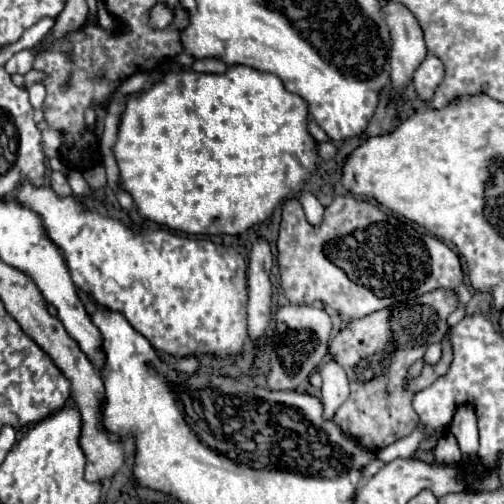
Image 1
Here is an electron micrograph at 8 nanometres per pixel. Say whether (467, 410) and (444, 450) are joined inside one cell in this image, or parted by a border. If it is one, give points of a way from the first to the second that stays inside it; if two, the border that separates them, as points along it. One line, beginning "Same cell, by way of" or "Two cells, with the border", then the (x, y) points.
Two cells, with the border (448, 431), (451, 431), (452, 435), (455, 435), (455, 438), (459, 443), (459, 448), (463, 456)

